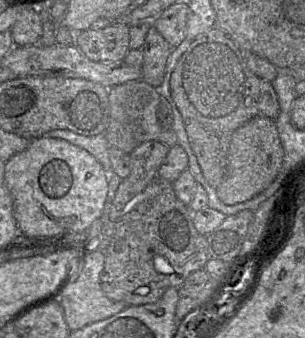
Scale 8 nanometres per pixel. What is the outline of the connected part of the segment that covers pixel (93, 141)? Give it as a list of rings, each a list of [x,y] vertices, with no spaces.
[[[59,129],[46,132],[42,137],[62,139],[86,150],[97,159],[97,161],[108,173],[113,173],[111,171],[111,164],[109,160],[110,146],[108,145],[104,134],[98,134],[94,136],[82,136],[69,130]]]

